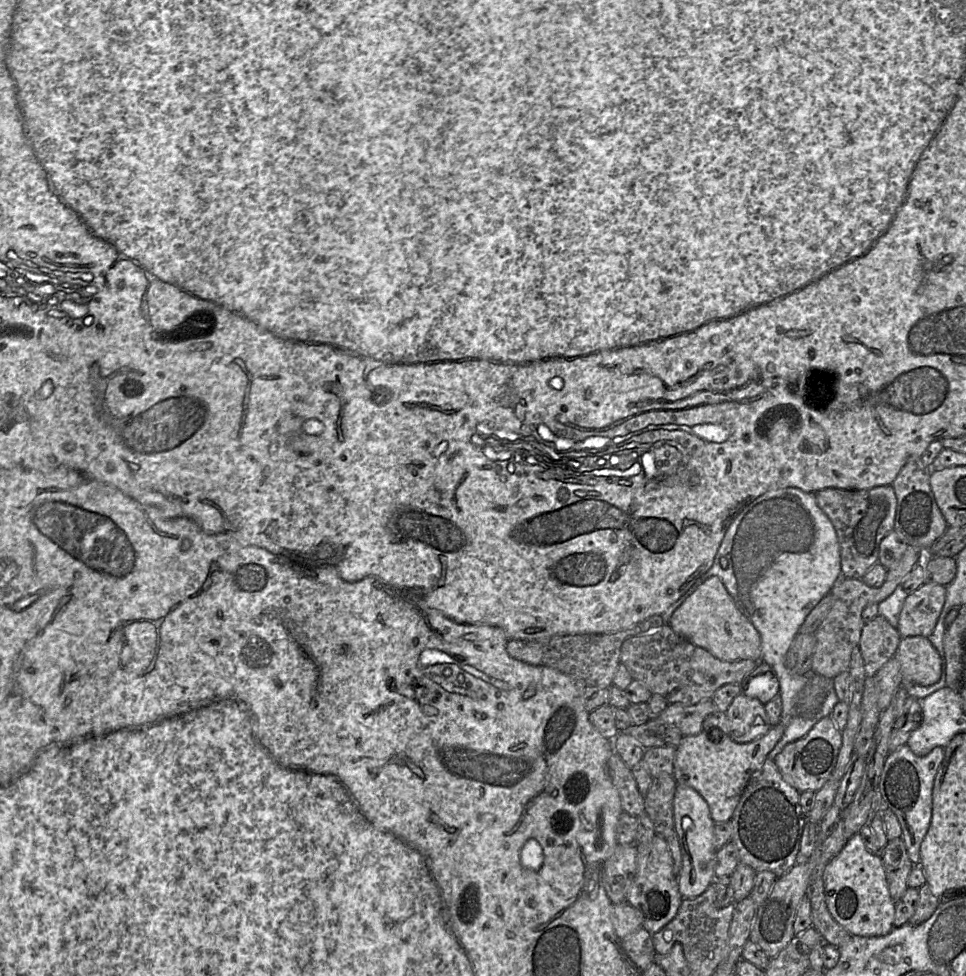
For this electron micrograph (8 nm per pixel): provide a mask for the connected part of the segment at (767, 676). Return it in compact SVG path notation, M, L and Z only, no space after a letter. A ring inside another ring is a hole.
M763 661L758 662L755 670L741 685L741 693L758 698L764 705L779 695L780 690L774 669Z

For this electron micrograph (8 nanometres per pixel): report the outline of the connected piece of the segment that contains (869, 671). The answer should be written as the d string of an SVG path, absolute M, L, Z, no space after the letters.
M882 616L864 625L859 648L867 676L875 676L894 657L901 638L898 630Z

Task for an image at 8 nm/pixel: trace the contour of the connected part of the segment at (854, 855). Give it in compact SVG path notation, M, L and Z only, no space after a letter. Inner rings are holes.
M860 833L854 834L824 871L825 898L832 917L849 933L884 936L894 928L896 902L892 899L880 855L870 853Z

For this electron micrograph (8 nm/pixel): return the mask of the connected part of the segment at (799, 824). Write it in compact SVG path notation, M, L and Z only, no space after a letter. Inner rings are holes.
M768 758L751 775L731 818L732 841L738 848L741 863L749 865L756 872L771 871L777 877L784 875L797 863L797 855L806 823L806 813L799 801L800 793L783 778L775 762Z

